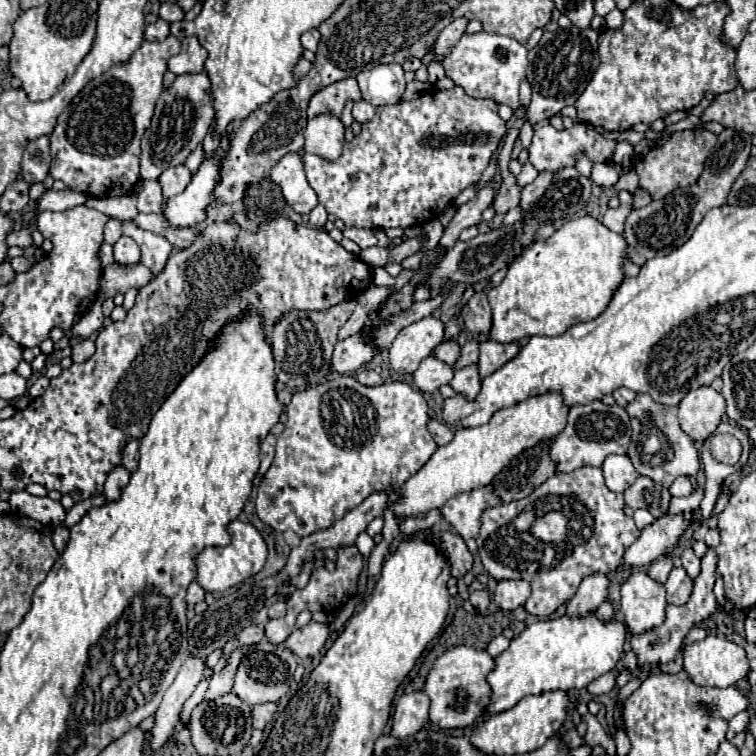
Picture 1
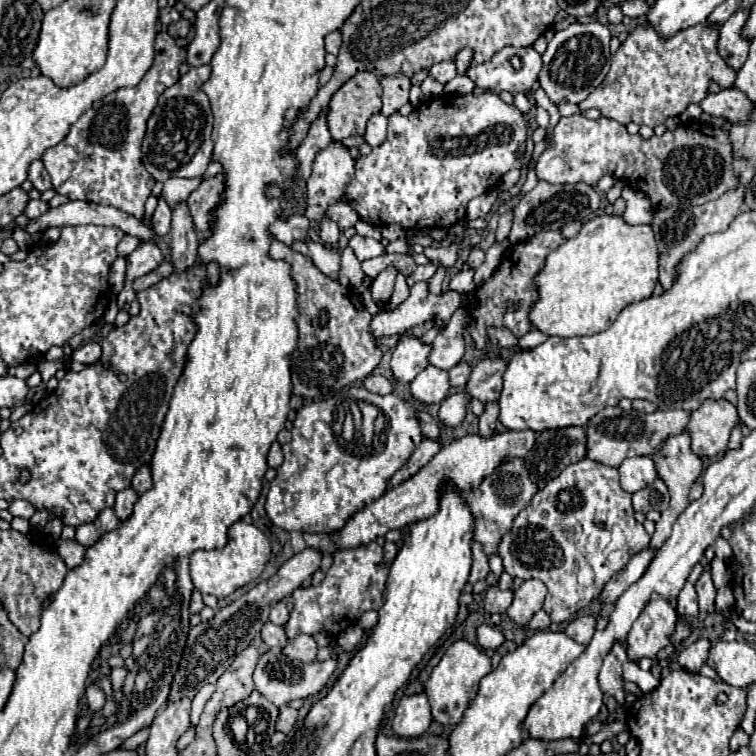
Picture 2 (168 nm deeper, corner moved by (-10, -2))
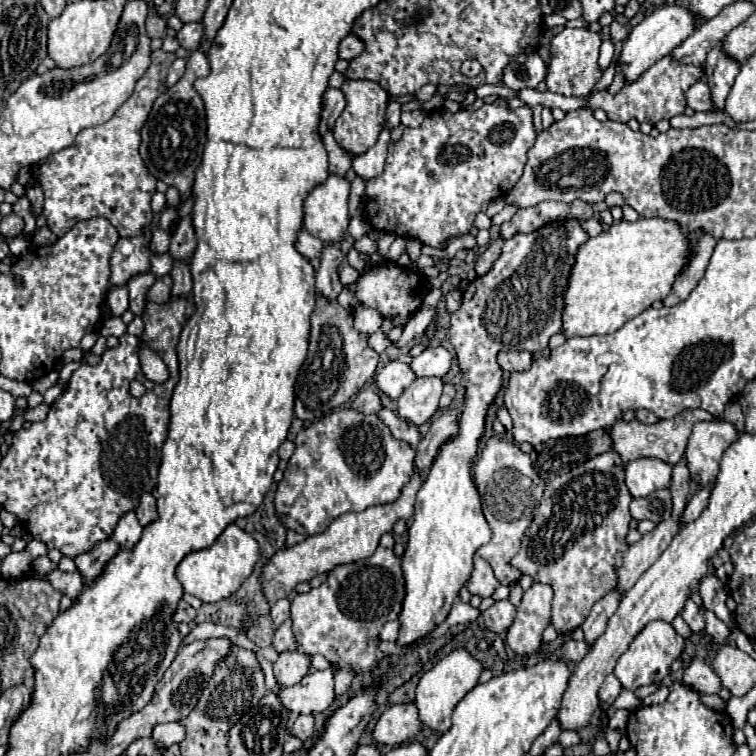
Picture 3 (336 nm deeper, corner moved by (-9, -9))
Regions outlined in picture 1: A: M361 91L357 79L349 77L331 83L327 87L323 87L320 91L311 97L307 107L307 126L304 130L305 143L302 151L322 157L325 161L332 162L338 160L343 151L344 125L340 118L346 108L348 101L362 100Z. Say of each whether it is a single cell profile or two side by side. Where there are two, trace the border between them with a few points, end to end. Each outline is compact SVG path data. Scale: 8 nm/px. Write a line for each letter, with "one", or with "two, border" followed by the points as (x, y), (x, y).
A: two, border (307, 118), (321, 113), (332, 113), (339, 118)

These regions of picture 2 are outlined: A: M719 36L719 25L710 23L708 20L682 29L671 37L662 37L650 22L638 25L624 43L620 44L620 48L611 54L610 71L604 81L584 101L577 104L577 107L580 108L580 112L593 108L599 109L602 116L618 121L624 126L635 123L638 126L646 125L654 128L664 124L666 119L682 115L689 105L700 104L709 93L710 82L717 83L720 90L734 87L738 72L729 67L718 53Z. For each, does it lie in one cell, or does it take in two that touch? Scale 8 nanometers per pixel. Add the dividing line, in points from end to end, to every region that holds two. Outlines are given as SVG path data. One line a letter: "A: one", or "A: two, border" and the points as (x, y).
A: one

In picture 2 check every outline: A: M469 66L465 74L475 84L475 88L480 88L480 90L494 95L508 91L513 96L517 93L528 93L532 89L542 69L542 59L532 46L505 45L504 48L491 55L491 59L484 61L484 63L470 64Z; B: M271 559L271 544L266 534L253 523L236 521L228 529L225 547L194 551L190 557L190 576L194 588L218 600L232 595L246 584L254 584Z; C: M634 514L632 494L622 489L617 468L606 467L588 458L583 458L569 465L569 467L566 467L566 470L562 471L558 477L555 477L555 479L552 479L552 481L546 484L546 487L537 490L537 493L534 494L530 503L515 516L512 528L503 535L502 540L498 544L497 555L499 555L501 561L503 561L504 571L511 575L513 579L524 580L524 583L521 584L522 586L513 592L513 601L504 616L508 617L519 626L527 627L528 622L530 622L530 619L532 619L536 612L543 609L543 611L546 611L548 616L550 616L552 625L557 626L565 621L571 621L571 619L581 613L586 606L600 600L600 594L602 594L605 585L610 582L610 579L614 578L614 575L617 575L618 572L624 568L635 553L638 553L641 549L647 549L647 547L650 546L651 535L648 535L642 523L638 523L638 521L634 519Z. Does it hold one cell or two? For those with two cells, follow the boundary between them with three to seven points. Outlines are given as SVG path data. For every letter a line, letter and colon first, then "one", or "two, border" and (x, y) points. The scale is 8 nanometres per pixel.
A: one
B: one
C: two, border (524, 580), (527, 578), (537, 578), (545, 586), (546, 593), (542, 604), (543, 608)

